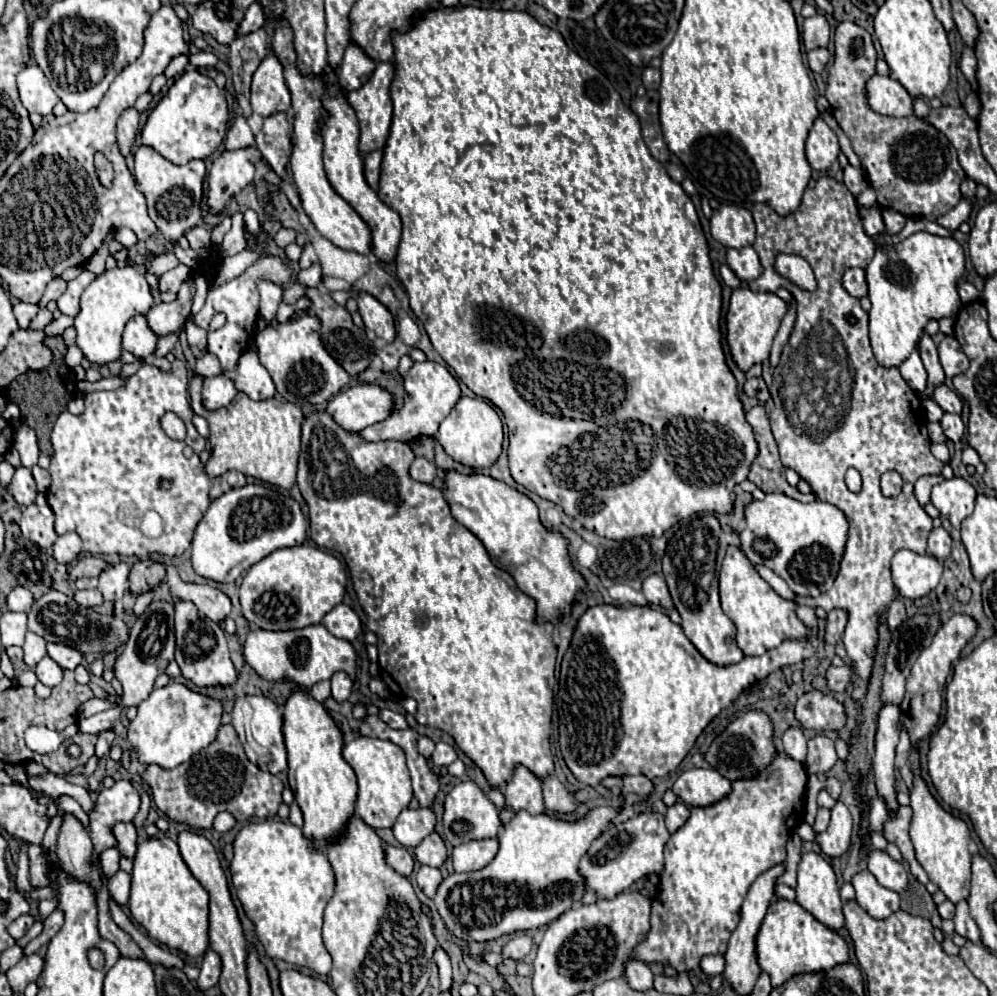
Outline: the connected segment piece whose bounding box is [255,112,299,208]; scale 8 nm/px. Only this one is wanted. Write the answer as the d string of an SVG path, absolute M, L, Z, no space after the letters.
M279 112L279 114L271 114L269 118L265 118L263 128L255 136L255 140L263 158L269 162L273 172L281 178L281 190L285 192L289 202L297 208L299 196L287 172L287 162L291 156L291 124L289 124L287 114Z

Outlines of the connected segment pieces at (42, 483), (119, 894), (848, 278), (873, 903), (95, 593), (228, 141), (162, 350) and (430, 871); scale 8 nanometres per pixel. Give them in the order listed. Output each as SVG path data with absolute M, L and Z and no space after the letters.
M33 466L31 472L33 472L33 478L35 478L35 482L37 482L37 490L39 490L39 492L45 492L45 490L49 488L49 484L51 484L49 472L43 470L41 466Z
M119 870L115 876L111 876L107 880L107 888L109 888L109 894L113 894L113 900L119 904L119 906L125 906L127 900L129 900L129 874Z
M851 268L843 276L843 286L849 294L855 294L857 298L867 296L867 280L863 268Z
M869 870L859 872L851 884L857 892L857 904L875 920L889 918L899 910L899 894L883 888Z
M77 590L75 592L75 602L79 606L85 606L85 608L93 608L93 606L99 606L103 602L99 590Z
M237 116L225 138L225 150L239 150L253 144L253 132L247 124L247 118Z
M181 326L177 332L171 332L171 334L167 334L167 336L161 336L161 338L159 338L159 350L157 350L155 354L157 354L157 356L167 356L169 350L173 348L173 344L179 340L179 334L181 334L183 328L185 328L185 326Z
M421 866L419 872L417 872L417 884L419 884L419 888L423 890L423 894L425 894L427 898L433 898L433 896L435 896L441 880L443 880L443 878L441 878L439 868Z

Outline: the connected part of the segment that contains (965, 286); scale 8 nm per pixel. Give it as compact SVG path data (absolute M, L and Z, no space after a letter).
M963 282L963 284L959 286L959 296L961 296L961 302L963 302L963 304L969 304L969 302L973 302L973 300L979 298L979 292L977 292L977 288L975 288L973 284Z

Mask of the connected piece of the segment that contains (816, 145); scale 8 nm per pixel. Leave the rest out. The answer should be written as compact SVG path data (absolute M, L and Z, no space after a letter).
M817 118L809 138L807 138L807 160L813 170L827 170L839 156L839 140L835 132L825 124L823 118Z

